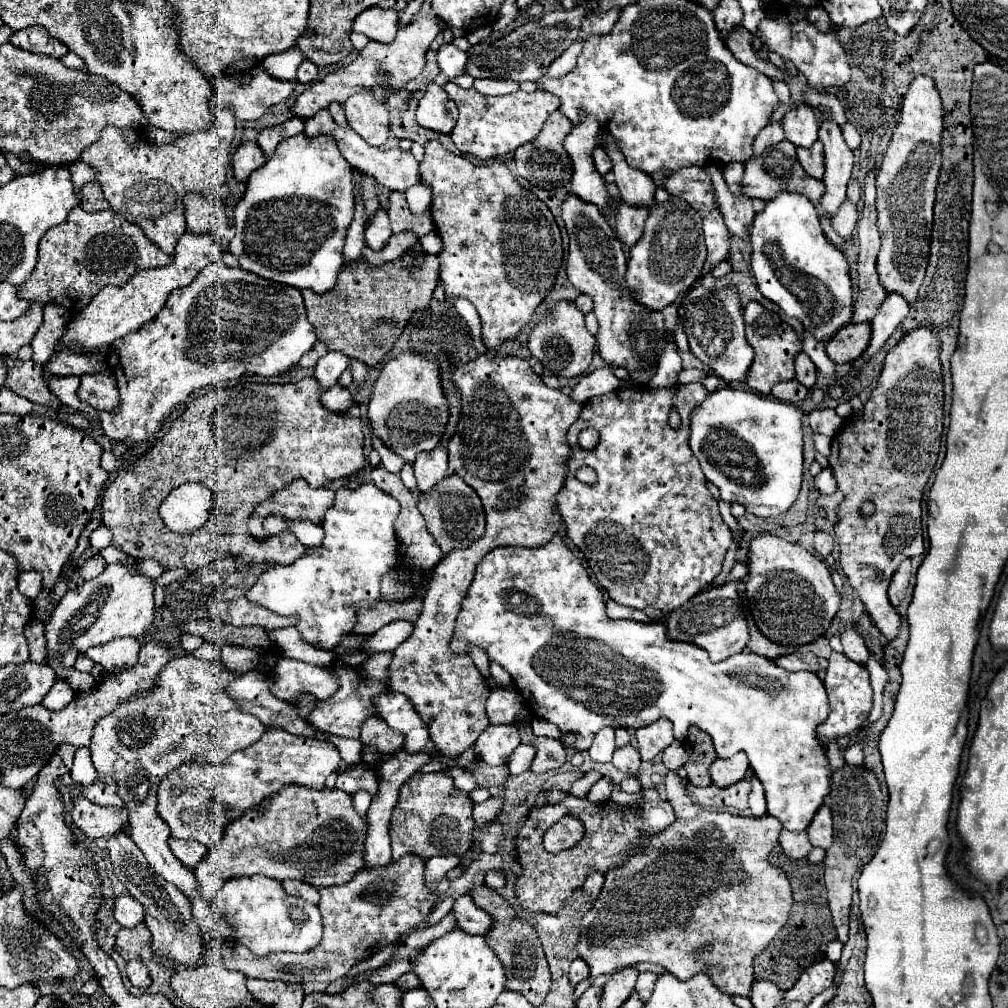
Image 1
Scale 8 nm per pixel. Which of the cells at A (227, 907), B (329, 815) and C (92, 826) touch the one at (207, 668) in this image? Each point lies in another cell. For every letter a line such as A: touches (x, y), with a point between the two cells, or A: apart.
A: touches (220, 917)
B: touches (196, 888)
C: touches (128, 818)

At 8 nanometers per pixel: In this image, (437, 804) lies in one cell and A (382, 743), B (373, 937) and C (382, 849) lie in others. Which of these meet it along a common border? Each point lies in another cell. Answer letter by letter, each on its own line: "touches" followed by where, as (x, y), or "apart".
A: apart
B: touches (409, 853)
C: touches (393, 809)

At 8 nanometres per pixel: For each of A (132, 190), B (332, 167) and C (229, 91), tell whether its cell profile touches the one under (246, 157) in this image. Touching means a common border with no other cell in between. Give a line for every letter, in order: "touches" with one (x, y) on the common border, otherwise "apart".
A: touches (230, 156)
B: touches (256, 169)
C: apart

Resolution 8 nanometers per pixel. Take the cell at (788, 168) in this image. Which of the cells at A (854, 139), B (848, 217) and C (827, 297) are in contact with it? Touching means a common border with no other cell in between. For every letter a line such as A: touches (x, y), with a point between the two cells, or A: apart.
A: apart
B: touches (836, 231)
C: touches (815, 210)

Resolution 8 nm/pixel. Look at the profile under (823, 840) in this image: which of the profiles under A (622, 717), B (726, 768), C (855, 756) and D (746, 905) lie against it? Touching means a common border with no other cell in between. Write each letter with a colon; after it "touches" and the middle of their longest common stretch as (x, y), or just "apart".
A: touches (814, 815)
B: apart
C: apart
D: apart

